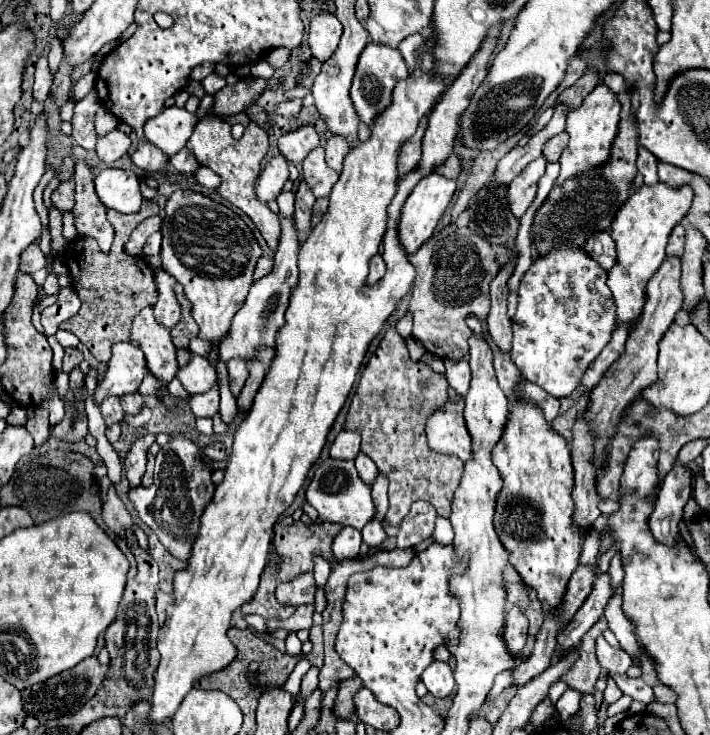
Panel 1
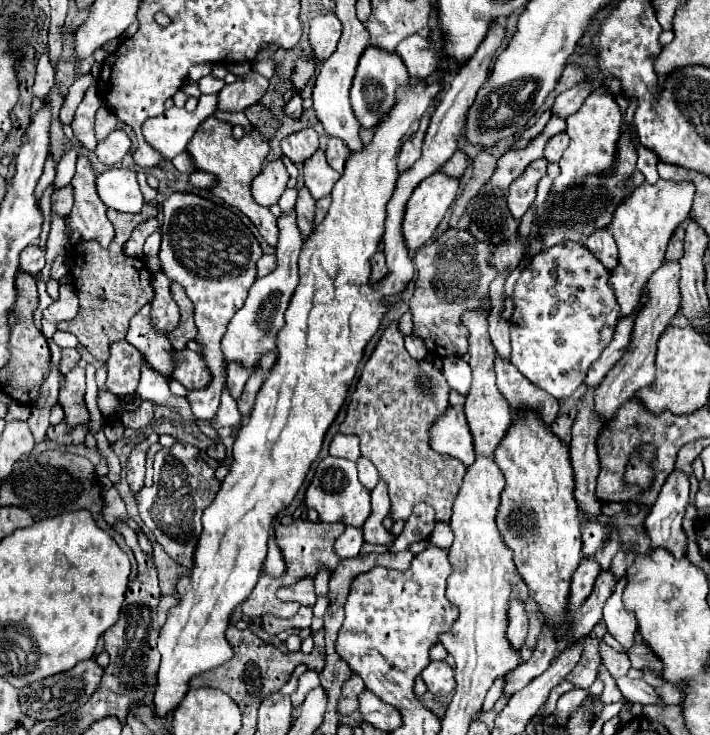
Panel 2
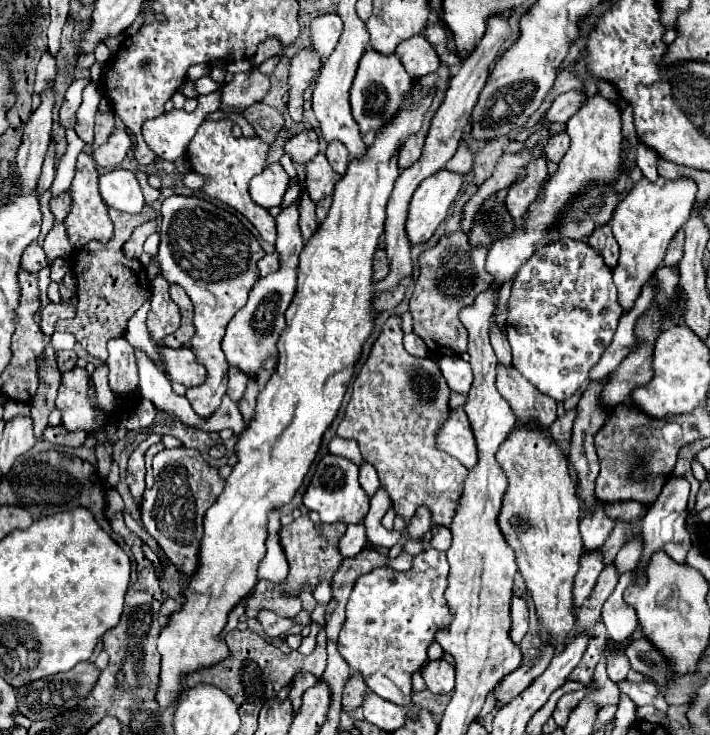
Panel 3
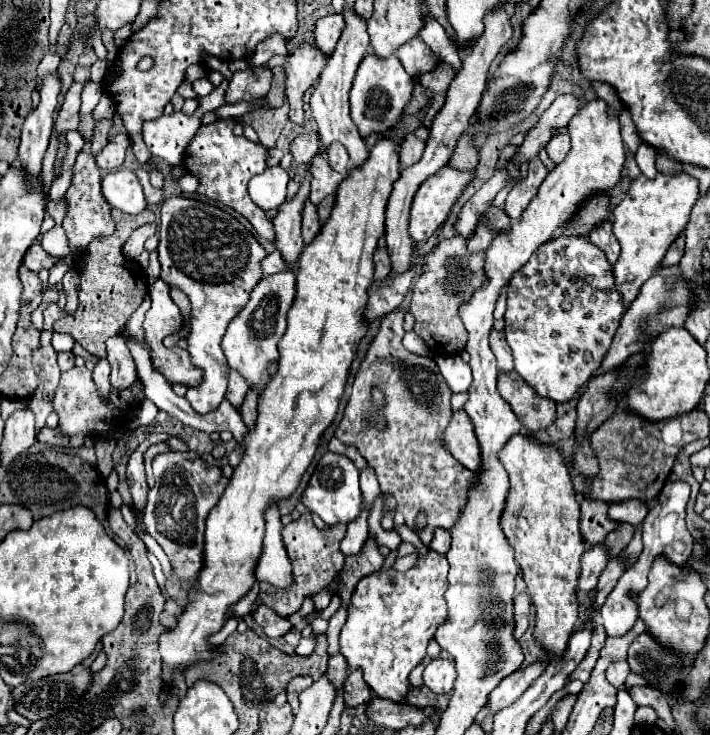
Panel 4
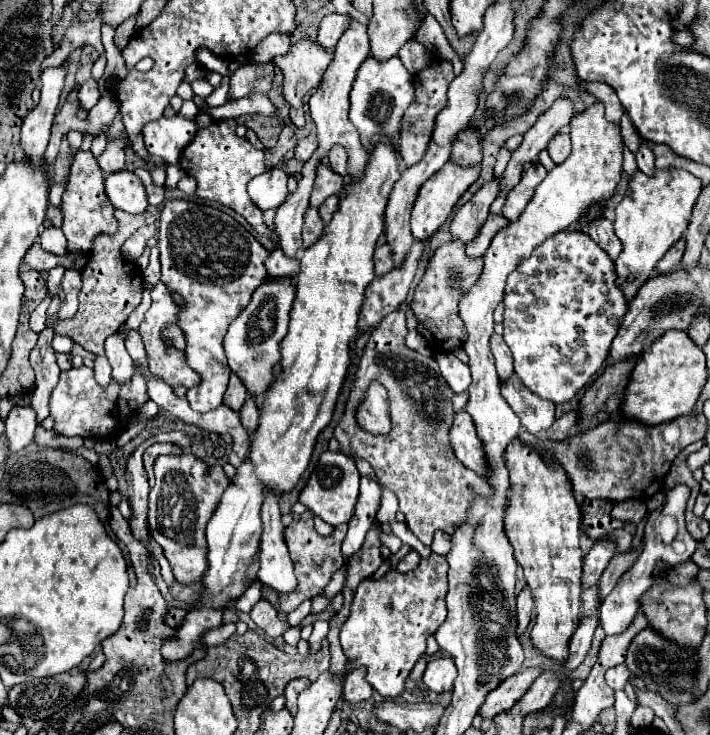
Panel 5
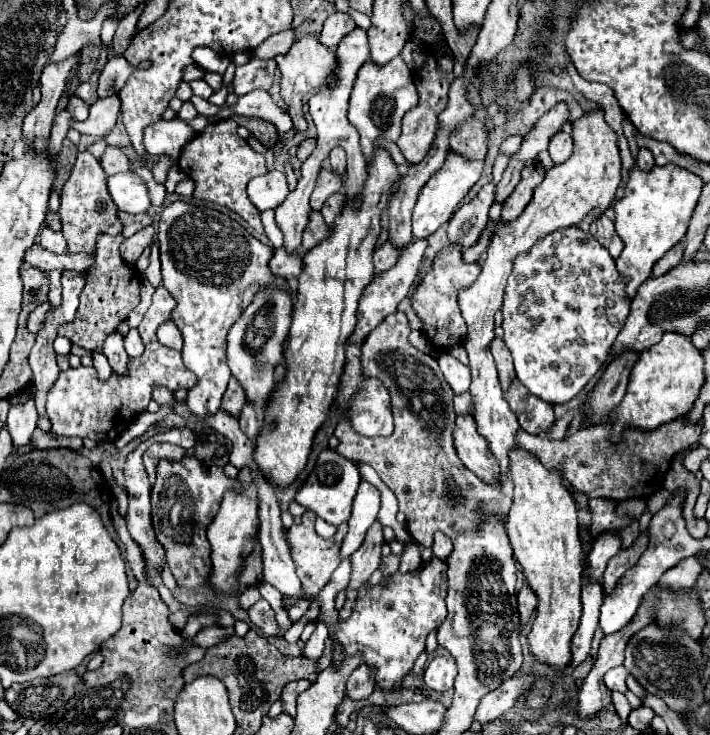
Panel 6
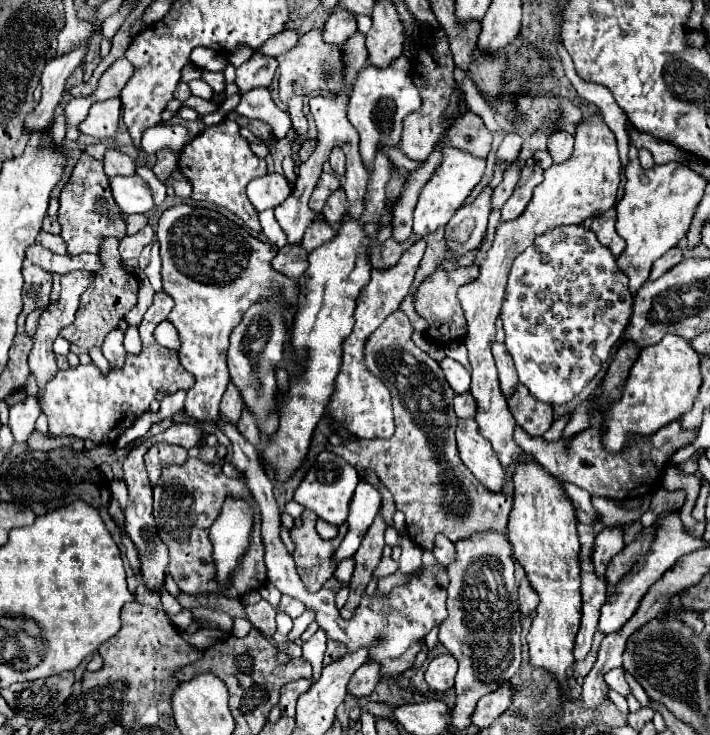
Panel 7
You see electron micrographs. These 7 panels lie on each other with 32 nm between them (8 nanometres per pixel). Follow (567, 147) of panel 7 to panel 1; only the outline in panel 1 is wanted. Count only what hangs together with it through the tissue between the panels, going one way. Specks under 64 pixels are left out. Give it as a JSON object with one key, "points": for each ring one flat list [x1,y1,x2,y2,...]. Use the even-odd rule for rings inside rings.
{"points":[[566,132,554,136,554,138,552,138,550,142,546,142,544,148,542,148,544,158,546,158,548,162,558,162,558,158,560,158,562,150,566,148,566,144,568,144,568,136,566,136]]}

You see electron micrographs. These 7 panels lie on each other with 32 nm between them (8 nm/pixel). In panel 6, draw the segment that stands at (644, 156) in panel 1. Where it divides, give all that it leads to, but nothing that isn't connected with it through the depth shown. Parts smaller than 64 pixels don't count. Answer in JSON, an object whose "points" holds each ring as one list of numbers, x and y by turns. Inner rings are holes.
{"points":[[640,148,636,162,638,162,638,168,644,172,650,172,654,168,654,158,652,158,652,152,648,148]]}

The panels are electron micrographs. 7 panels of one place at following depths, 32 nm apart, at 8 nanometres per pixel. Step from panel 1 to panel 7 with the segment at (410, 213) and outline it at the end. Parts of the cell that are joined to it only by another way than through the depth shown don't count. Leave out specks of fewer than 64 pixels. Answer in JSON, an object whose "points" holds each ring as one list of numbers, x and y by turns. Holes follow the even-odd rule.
{"points":[[446,146,440,168,434,172,434,176,422,188,418,204,414,208,414,234,422,238,422,236,432,234,440,226,446,226,448,220,454,216,454,212,464,204,464,200,468,198,472,188,480,182,480,178,484,174,484,166,486,166,486,160,474,158,466,152,458,152,456,148]]}

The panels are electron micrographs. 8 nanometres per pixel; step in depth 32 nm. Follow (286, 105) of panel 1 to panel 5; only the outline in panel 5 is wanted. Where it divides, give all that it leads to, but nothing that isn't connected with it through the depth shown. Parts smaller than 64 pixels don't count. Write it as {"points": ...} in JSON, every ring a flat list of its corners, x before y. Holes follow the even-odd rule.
{"points":[[300,40,290,48,288,54,272,58,274,66,278,66,284,74,284,98,290,104,290,120,302,128,304,126,304,110,302,98,306,92,318,86,322,80,322,72,330,64,332,52,318,48,312,40]]}

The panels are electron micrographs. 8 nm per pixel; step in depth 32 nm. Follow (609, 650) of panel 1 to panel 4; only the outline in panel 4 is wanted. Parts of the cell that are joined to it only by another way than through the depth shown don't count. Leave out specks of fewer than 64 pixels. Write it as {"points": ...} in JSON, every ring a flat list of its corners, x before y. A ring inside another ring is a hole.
{"points":[[616,660,616,662,612,662,612,664,608,666,608,672,606,672,606,676,610,678,610,684,614,684,618,690,624,686,628,674,630,674,630,666,628,666,626,660]]}

